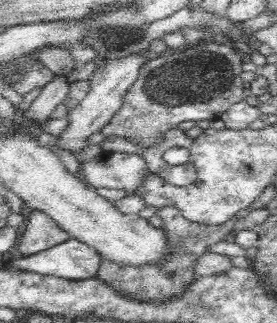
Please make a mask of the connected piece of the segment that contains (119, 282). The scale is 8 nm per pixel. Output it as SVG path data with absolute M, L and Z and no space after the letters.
M163 207L157 213L158 217L162 217L164 226L161 227L167 238L173 245L173 258L168 265L164 267L142 267L135 269L134 267L119 267L108 261L101 261L97 275L94 278L112 286L120 296L130 298L130 300L138 300L138 302L156 302L156 304L168 303L174 298L181 298L200 277L196 272L196 265L200 256L210 251L213 245L219 244L221 241L229 241L232 239L234 231L233 227L236 218L229 219L222 225L202 225L188 221L176 208Z

